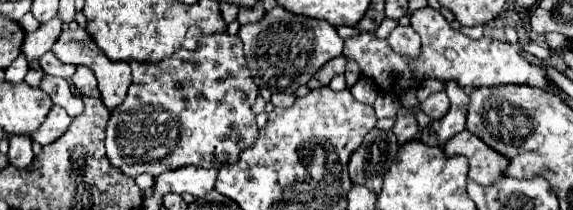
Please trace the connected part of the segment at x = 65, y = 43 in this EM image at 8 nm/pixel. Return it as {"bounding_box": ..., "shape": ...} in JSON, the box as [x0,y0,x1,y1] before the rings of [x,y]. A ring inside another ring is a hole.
{"bounding_box":[52,26,130,110],"shape":[[[72,26],[72,28],[66,28],[62,30],[58,42],[52,46],[52,52],[58,56],[60,62],[64,64],[76,64],[76,66],[88,66],[96,80],[98,80],[98,90],[100,90],[100,100],[102,104],[108,108],[108,110],[114,110],[118,108],[124,98],[126,98],[126,92],[128,92],[128,86],[130,86],[130,66],[126,62],[112,62],[94,42],[92,38],[88,38],[88,32],[80,26]]]}

